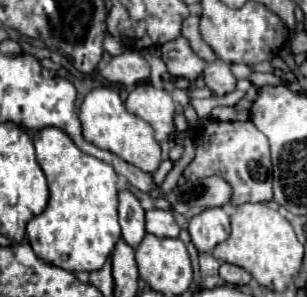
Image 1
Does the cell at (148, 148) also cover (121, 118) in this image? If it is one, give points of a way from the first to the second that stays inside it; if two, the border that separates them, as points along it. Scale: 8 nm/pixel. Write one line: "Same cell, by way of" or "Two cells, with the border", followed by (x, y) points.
Same cell, by way of (136, 143), (133, 124)

